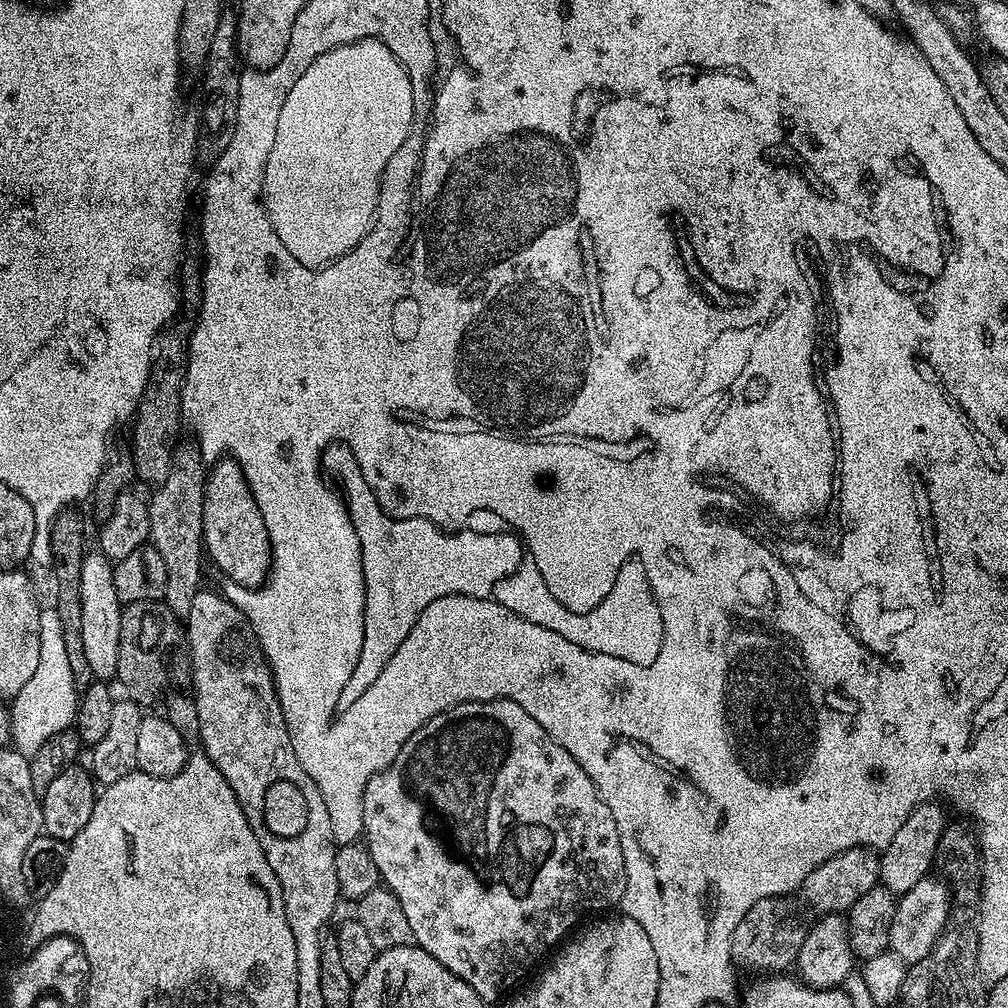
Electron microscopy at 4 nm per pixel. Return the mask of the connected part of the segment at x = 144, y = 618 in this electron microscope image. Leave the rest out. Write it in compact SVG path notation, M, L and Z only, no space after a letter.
M164 600L134 602L122 608L122 630L118 634L118 670L115 679L129 688L131 699L147 706L152 696L144 683L148 676L160 676L164 668L160 659L171 644L182 640L182 620L175 616Z

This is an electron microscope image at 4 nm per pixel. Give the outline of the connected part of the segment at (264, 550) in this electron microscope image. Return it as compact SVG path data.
M231 458L215 461L211 465L212 473L208 472L206 476L206 483L204 484L204 514L203 514L203 547L206 549L207 555L212 555L212 560L233 580L233 585L255 590L268 579L268 570L272 567L272 544L268 541L268 531L266 530L266 522L262 518L262 514L256 505L256 499L252 496L252 491L248 488L248 483L244 477L244 472L241 470L239 464Z

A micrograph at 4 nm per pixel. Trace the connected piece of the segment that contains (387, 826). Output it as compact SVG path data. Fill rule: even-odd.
M471 700L430 718L418 731L410 734L402 750L398 750L394 762L366 782L362 814L368 852L378 866L383 887L392 891L402 902L413 941L438 958L446 970L462 978L462 982L470 985L485 1002L498 999L500 992L506 991L519 976L526 975L528 968L534 967L543 958L544 951L552 947L555 949L587 912L615 909L626 890L624 851L610 806L606 806L590 774L586 774L585 768L564 749L563 743L541 724L534 722L534 718L530 718L530 714L526 714L526 710L522 710L522 706L513 700Z

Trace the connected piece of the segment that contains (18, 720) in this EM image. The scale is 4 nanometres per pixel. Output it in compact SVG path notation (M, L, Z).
M48 606L40 613L40 649L38 666L34 675L22 690L11 697L12 739L15 751L31 758L39 747L59 732L73 727L76 718L78 691L74 674L71 673L66 641L63 637L62 622L55 607Z

